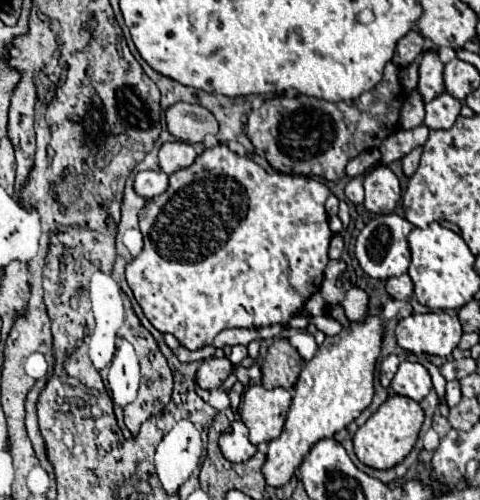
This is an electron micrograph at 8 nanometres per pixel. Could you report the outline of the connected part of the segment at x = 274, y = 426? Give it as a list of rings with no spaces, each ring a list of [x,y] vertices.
[[[251,385],[243,393],[239,417],[249,429],[249,441],[253,445],[269,443],[279,437],[287,411],[291,405],[291,393],[287,389],[265,389]]]

